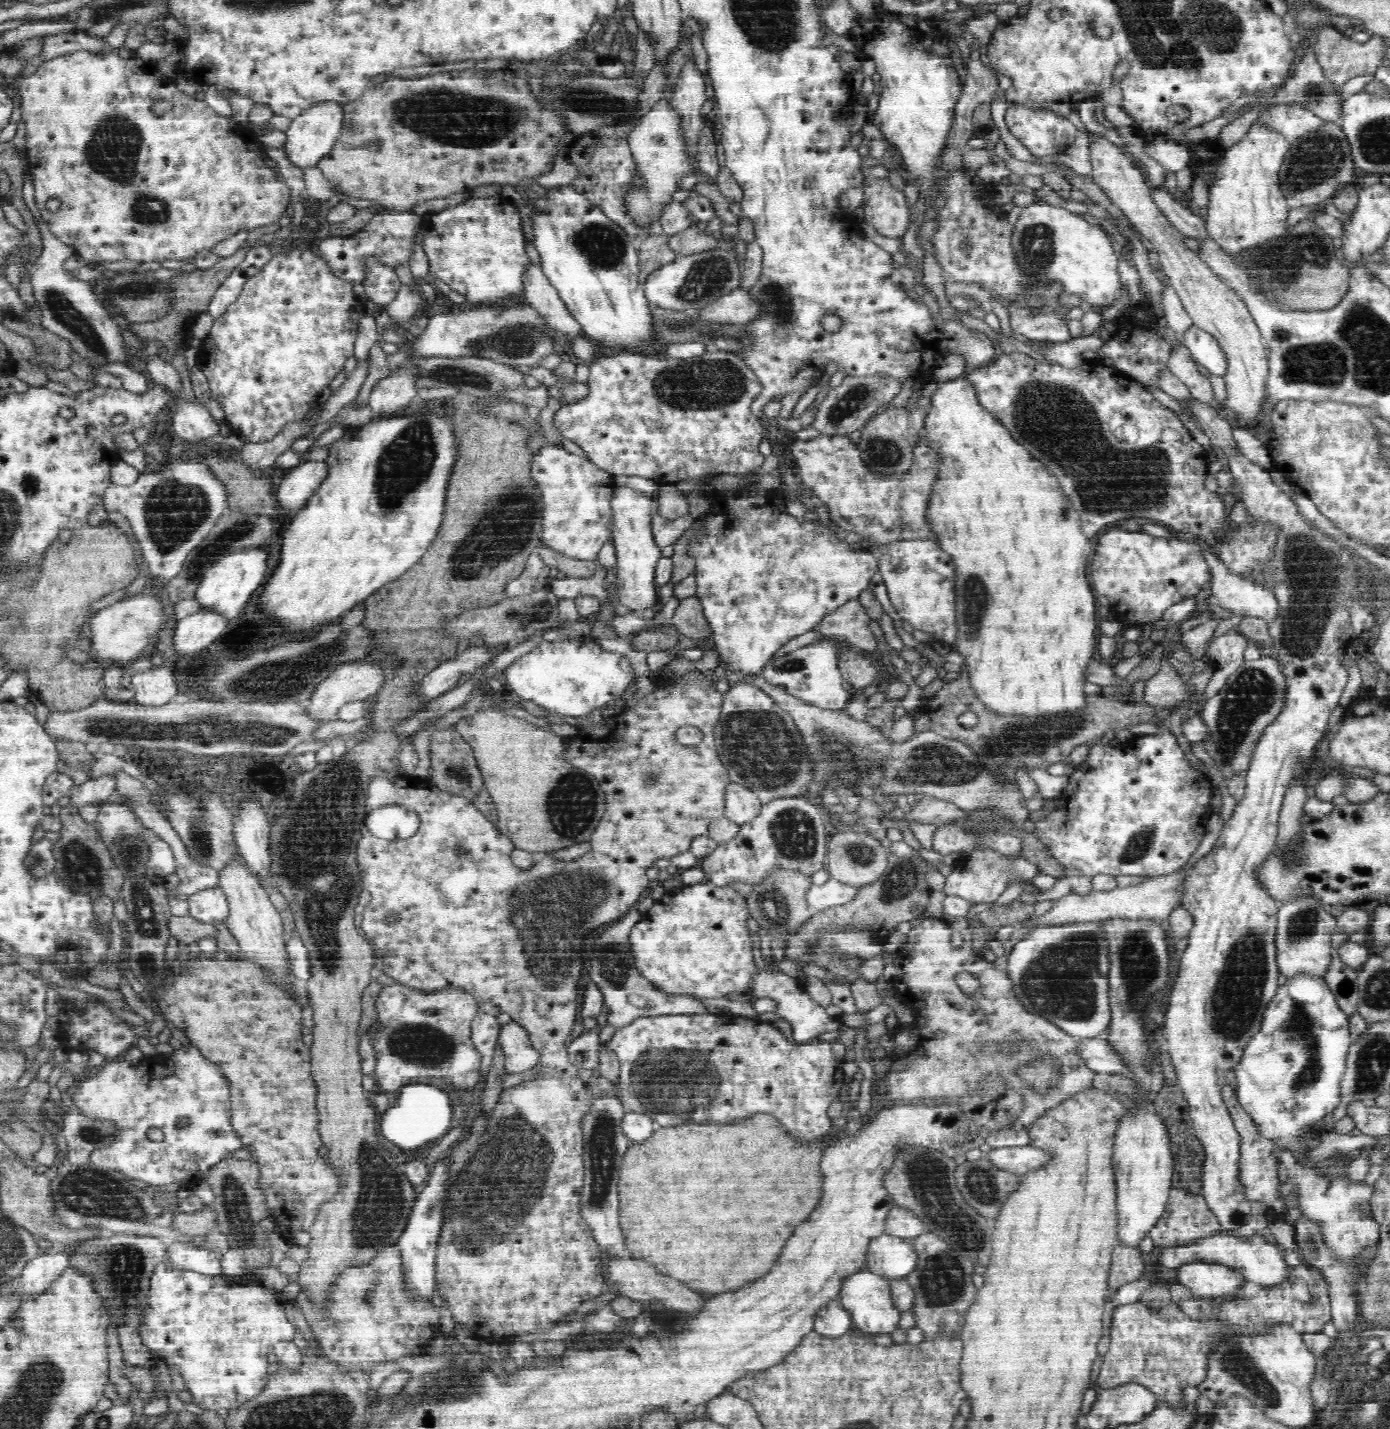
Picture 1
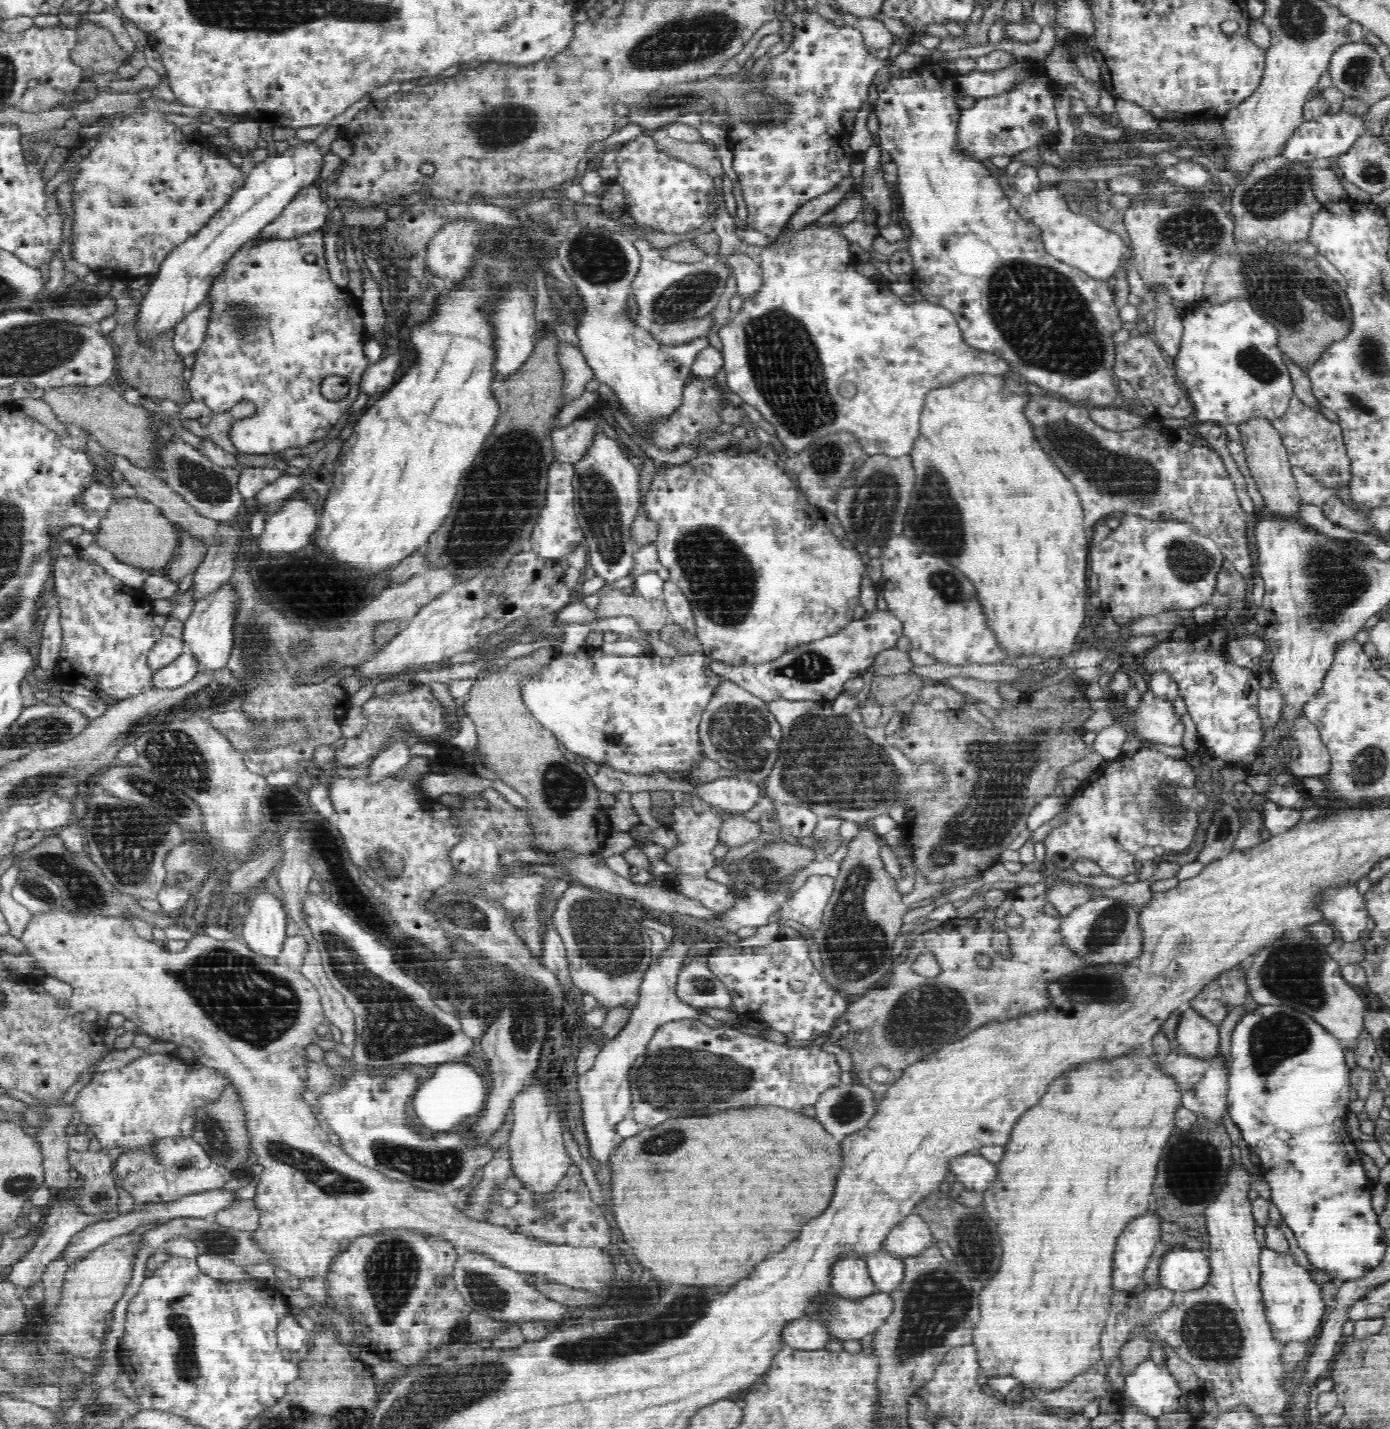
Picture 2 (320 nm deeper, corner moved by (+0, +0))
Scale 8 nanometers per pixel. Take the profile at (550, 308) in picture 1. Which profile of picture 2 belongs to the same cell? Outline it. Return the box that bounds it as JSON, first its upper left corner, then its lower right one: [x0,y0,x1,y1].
[558,342,595,402]

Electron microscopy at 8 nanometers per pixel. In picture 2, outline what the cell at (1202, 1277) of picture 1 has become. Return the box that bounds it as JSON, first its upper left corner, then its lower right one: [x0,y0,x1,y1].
[1158,1246,1211,1292]

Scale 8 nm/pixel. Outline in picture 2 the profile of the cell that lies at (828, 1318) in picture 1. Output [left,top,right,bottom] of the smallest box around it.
[783,1317,831,1351]

